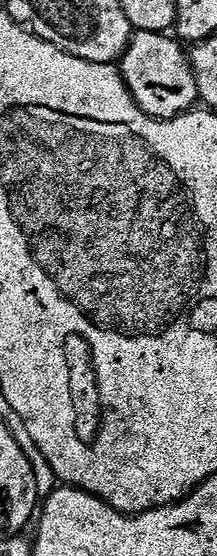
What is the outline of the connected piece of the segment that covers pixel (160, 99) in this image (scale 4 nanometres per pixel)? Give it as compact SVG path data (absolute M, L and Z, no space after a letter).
M137 31L124 51L124 58L119 60L120 74L124 76L128 92L151 119L173 119L197 106L200 90L189 52L183 49L181 40L171 34Z

